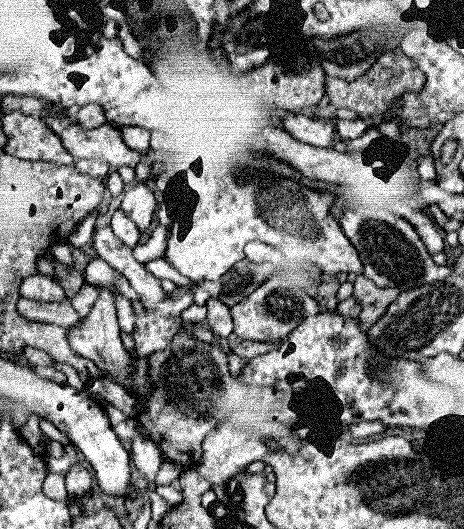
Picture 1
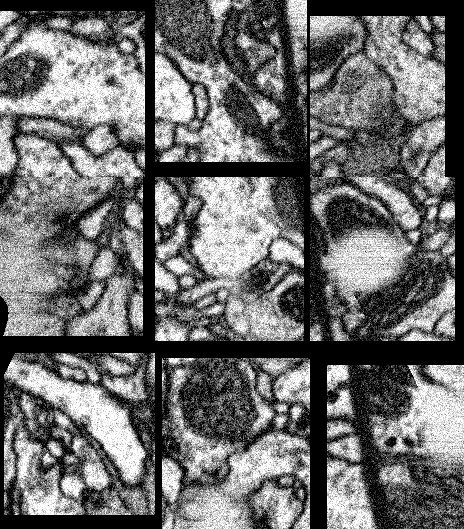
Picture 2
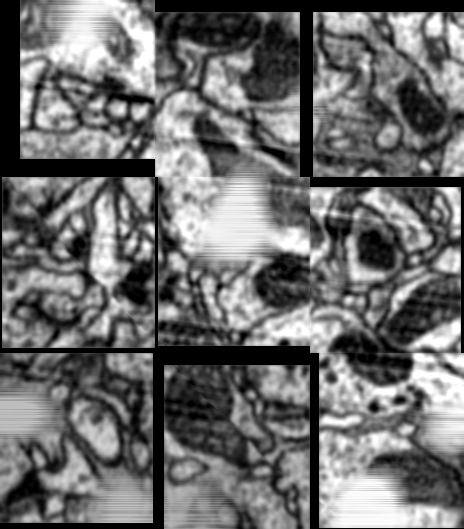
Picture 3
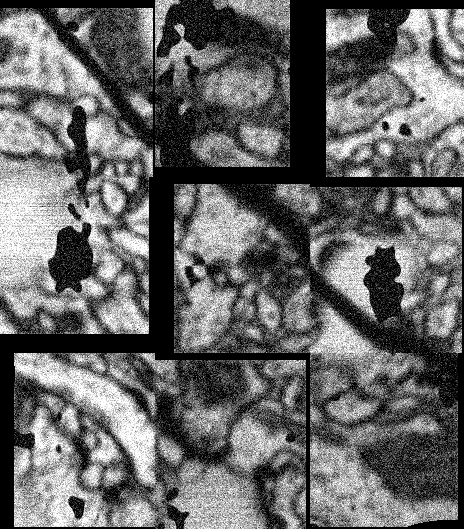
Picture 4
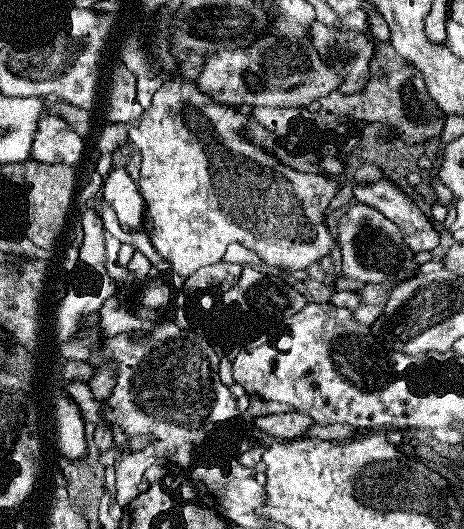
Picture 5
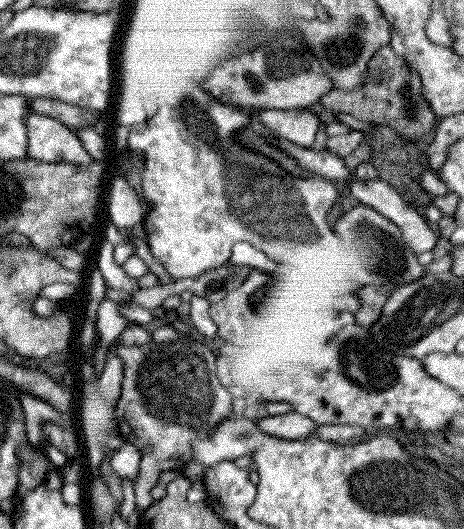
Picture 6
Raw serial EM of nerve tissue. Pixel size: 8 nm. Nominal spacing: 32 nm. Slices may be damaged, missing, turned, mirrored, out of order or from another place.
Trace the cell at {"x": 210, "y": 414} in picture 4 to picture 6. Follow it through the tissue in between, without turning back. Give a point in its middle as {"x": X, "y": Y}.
{"x": 173, "y": 397}

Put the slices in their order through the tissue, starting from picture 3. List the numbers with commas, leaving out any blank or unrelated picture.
3, 5, 6, 2, 1, 4

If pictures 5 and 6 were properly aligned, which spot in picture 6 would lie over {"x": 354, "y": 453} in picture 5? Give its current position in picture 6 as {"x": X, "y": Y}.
{"x": 356, "y": 455}

